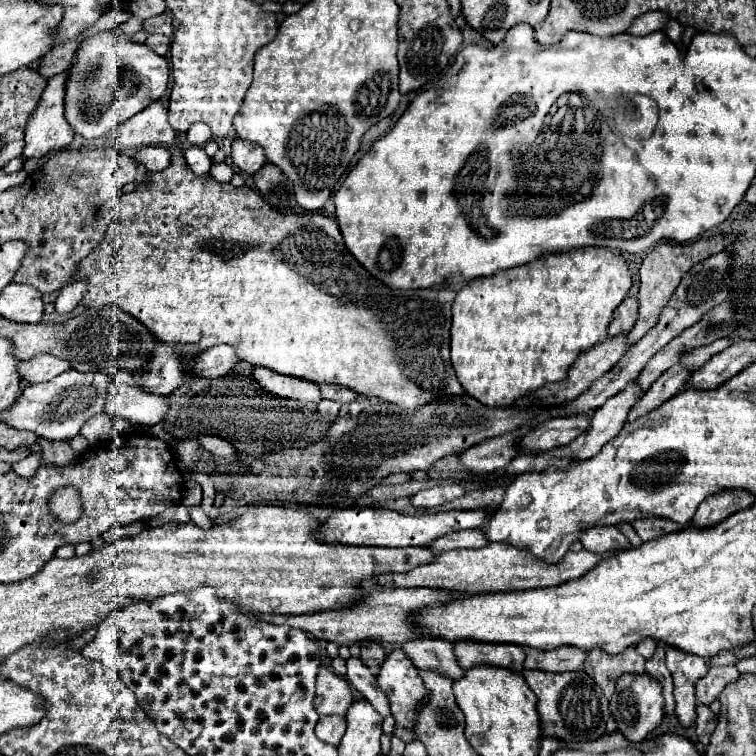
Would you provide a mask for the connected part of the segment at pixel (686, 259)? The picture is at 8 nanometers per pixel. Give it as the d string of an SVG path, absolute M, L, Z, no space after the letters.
M716 236L716 238L700 238L692 244L660 244L656 246L652 252L648 252L648 256L642 260L642 266L638 270L640 274L640 312L638 312L638 320L634 324L634 328L628 332L628 346L636 344L658 320L660 310L664 308L664 304L670 300L672 292L676 290L678 282L682 280L682 276L700 260L706 260L718 252L722 252L734 238L732 236Z

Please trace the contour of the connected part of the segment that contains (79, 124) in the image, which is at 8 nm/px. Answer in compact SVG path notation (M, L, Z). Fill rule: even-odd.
M112 30L100 32L84 42L70 70L72 74L66 84L66 120L84 138L102 138L118 124L142 112L150 102L156 102L164 94L170 76L164 56Z

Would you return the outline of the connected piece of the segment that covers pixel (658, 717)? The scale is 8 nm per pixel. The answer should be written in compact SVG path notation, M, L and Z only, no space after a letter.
M624 674L618 678L616 692L610 698L610 710L616 720L616 728L630 742L642 742L664 718L664 696L660 684L648 674Z

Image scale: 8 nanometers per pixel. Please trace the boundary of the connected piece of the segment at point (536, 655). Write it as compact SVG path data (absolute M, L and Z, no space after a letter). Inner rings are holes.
M560 646L556 650L526 650L524 668L544 672L576 672L584 670L586 654L574 646Z

